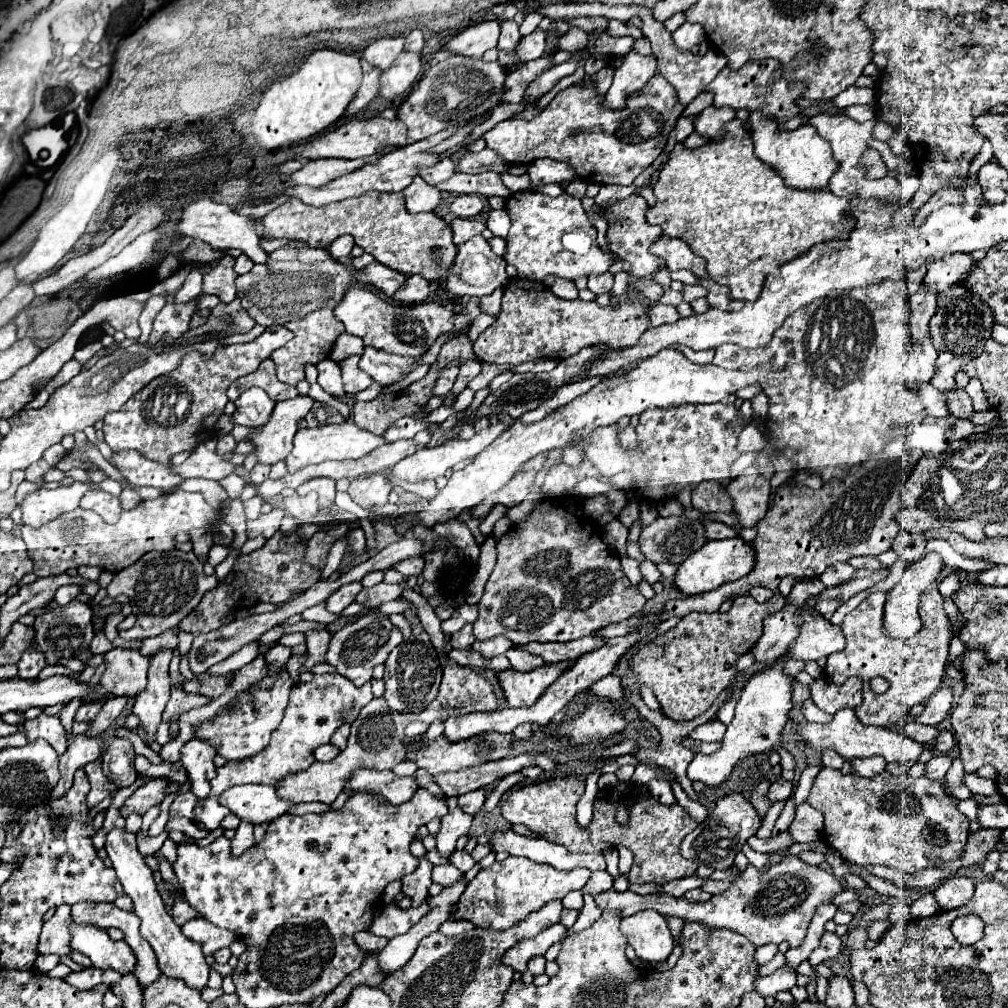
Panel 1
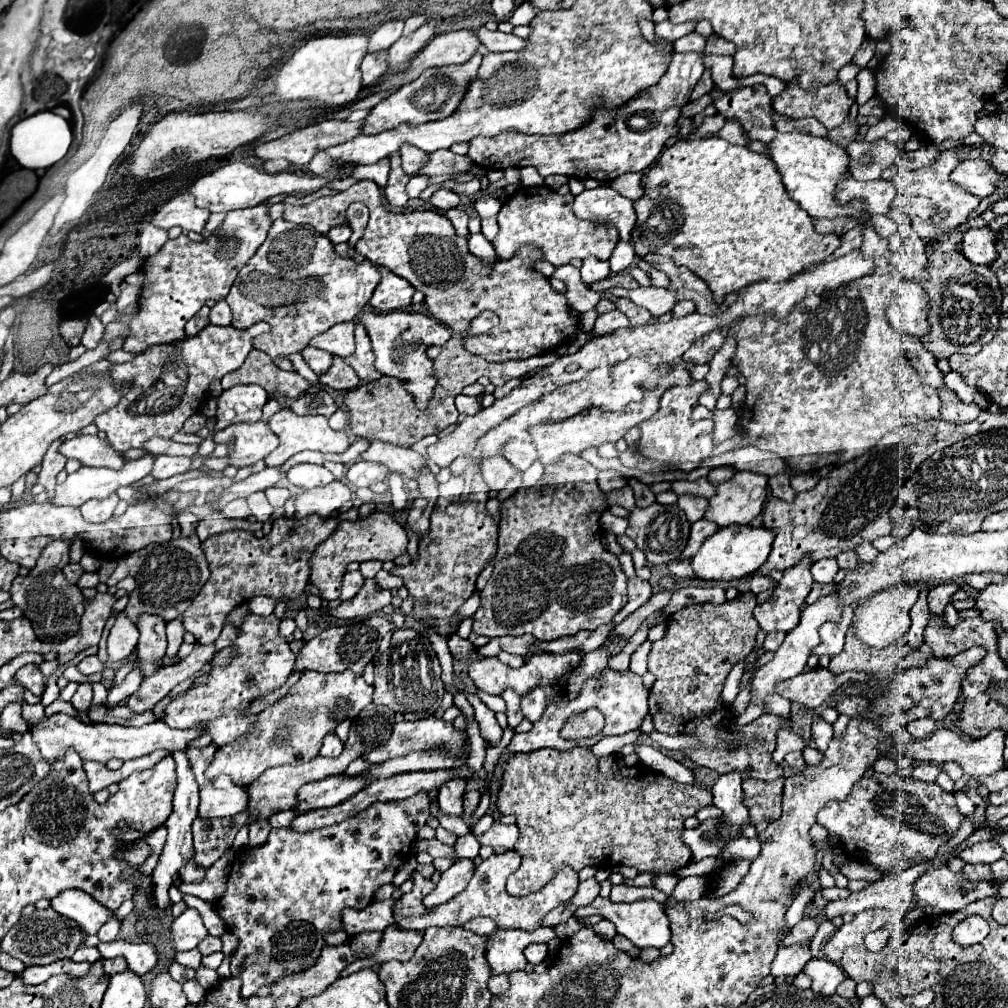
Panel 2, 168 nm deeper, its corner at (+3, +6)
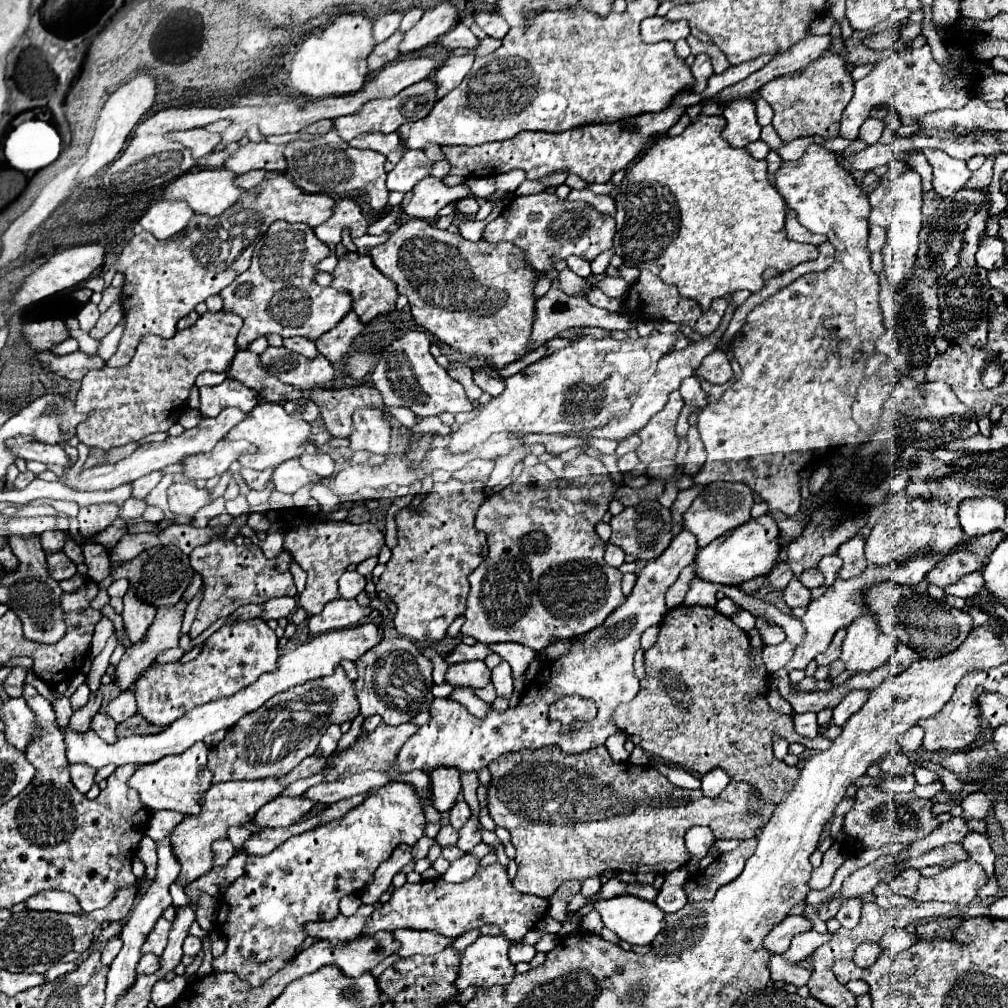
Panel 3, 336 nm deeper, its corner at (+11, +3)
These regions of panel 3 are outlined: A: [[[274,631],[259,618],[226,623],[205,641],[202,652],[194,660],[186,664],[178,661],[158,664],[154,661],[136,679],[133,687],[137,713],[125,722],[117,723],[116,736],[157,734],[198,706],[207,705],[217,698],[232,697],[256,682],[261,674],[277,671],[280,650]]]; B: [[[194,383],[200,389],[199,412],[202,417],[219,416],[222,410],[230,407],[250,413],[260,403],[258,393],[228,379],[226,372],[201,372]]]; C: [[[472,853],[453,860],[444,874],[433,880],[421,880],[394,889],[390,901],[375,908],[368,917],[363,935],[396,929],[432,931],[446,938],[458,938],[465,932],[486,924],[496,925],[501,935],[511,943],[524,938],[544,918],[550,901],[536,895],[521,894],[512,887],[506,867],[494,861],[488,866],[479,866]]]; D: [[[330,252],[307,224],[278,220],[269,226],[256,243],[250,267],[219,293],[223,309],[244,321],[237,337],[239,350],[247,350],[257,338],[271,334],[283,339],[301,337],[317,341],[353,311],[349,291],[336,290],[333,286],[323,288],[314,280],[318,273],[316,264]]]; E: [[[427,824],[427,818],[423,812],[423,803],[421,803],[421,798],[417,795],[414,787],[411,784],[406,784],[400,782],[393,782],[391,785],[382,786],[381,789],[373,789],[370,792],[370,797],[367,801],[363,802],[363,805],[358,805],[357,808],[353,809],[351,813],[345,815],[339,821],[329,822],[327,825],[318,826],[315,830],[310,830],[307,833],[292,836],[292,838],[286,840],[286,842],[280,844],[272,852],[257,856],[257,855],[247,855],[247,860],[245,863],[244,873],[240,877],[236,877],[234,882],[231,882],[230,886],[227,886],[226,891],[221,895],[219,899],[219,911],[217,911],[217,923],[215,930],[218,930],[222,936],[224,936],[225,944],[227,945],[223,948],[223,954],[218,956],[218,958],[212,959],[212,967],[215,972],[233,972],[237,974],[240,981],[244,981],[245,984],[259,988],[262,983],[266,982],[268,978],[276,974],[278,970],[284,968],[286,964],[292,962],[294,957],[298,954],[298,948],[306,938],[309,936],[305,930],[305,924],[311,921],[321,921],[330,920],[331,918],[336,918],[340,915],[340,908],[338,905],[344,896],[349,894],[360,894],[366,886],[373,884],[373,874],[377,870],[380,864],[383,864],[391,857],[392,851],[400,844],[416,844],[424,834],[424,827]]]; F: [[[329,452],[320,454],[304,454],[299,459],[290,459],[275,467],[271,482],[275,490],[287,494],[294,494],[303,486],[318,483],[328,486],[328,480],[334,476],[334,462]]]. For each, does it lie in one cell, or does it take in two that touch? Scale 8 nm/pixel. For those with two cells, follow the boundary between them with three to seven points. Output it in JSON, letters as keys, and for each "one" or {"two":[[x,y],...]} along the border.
{"A":{"two":[[137,713],[143,715],[152,724],[162,728]]},"B":{"two":[[227,379],[225,378],[216,385],[199,388]]},"C":{"two":[[479,866],[464,881],[451,883],[439,877]]},"D":"one","E":"one","F":{"two":[[299,459],[303,465],[312,469],[323,478]]}}

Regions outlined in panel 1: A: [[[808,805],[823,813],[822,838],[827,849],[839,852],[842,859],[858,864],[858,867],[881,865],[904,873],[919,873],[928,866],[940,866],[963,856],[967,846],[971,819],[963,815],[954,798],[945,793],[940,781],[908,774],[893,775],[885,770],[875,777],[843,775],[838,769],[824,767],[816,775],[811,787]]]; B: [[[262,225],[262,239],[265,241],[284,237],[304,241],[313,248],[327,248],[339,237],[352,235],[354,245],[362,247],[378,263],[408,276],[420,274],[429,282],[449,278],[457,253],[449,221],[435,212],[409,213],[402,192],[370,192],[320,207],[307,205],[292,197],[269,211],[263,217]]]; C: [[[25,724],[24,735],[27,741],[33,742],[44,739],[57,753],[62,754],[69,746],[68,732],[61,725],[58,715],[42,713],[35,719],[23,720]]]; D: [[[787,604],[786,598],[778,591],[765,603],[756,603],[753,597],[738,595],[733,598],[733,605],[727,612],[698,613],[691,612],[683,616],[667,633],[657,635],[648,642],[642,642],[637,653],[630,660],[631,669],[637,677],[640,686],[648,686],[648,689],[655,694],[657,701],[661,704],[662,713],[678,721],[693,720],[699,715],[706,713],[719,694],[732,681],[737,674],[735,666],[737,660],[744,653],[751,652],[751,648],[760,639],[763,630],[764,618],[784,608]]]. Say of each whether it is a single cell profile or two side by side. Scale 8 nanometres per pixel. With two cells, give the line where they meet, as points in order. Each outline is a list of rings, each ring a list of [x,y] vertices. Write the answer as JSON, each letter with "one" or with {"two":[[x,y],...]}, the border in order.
{"A":"one","B":"one","C":"one","D":"one"}

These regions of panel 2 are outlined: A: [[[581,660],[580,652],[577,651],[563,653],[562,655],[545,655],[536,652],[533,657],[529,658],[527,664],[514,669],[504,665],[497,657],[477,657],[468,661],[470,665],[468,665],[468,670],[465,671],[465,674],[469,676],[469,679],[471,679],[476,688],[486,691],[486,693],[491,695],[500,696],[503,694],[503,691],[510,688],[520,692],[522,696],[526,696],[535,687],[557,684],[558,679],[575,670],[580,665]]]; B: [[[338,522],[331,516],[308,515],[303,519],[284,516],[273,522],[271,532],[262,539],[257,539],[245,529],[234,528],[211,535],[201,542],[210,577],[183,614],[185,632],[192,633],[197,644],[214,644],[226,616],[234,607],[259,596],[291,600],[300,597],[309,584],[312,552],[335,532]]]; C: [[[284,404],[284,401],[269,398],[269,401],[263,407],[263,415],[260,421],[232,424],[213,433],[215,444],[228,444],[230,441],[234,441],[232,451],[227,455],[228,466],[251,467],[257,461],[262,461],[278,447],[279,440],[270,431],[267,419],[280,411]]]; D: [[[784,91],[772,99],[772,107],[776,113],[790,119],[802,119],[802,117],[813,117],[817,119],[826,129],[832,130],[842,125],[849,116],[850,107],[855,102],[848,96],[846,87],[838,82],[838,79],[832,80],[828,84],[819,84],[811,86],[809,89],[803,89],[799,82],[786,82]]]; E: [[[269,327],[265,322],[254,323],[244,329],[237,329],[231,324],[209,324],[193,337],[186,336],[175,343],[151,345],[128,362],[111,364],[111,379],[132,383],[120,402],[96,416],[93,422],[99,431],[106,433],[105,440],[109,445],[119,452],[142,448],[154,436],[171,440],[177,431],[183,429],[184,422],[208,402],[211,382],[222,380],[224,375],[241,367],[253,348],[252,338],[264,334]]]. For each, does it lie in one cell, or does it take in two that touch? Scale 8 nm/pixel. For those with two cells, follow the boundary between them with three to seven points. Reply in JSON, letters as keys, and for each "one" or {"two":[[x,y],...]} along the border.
{"A":"one","B":"one","C":"one","D":"one","E":"one"}

